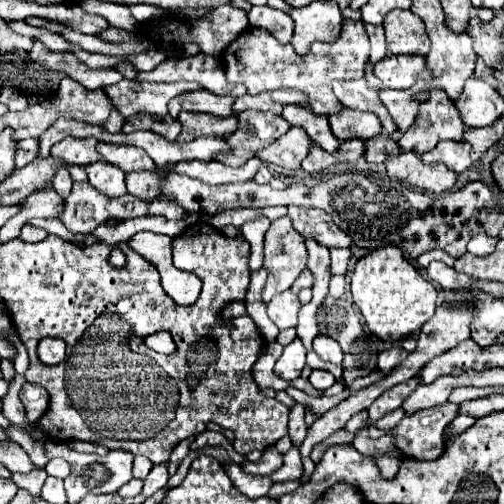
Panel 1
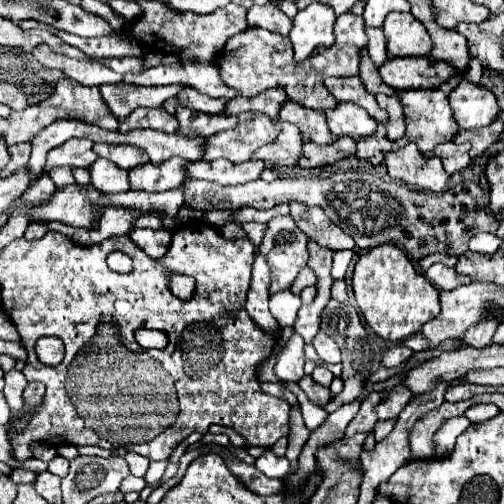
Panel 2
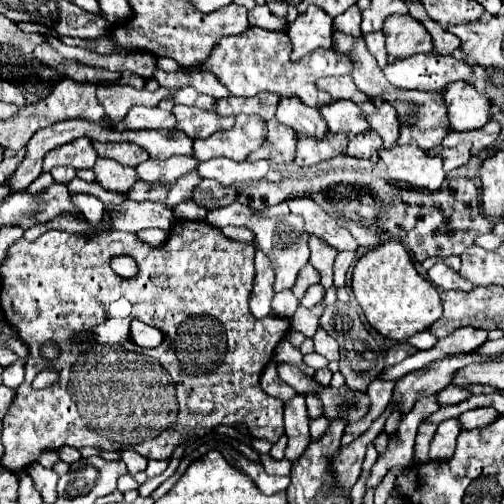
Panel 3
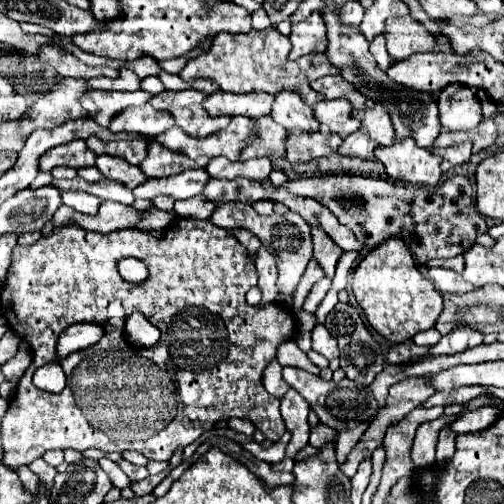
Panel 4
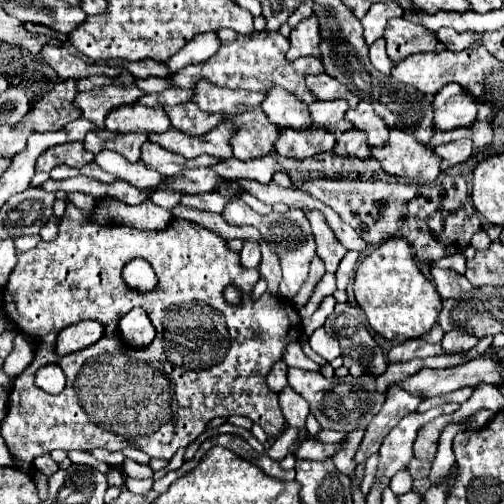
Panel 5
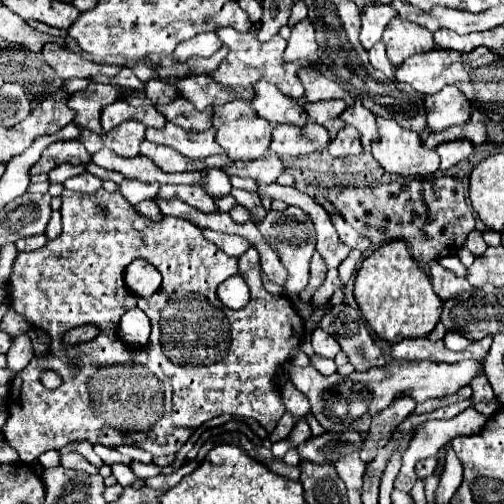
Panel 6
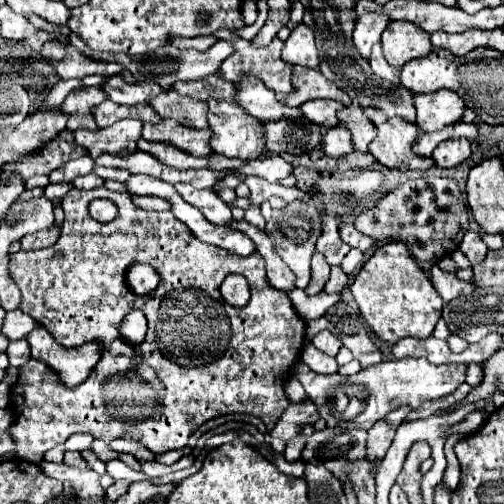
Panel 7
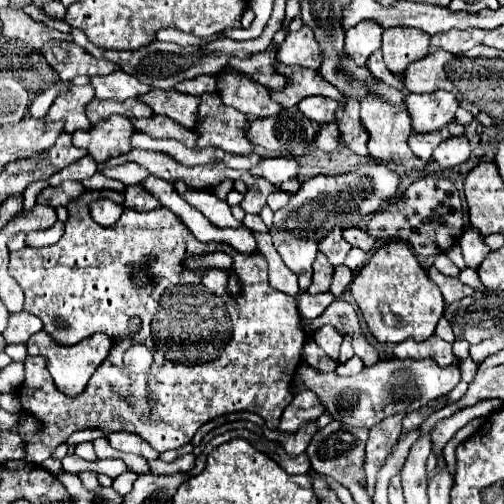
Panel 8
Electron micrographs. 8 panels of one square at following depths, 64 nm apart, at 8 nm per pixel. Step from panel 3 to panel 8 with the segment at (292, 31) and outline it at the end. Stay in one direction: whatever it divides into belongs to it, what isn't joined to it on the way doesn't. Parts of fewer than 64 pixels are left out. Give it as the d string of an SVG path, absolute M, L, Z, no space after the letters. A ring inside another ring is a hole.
M302 26L296 32L288 32L286 40L282 42L278 50L278 60L286 66L304 66L318 70L322 64L322 52L318 42L314 40L314 34L308 26Z

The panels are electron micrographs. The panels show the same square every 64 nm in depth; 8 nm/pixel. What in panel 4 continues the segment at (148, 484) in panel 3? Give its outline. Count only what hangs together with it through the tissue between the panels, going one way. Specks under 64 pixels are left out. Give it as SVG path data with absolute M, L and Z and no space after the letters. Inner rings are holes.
M163 472L158 473L155 476L150 475L139 482L132 482L130 488L133 490L135 495L139 497L151 494L154 488L163 480L164 477Z

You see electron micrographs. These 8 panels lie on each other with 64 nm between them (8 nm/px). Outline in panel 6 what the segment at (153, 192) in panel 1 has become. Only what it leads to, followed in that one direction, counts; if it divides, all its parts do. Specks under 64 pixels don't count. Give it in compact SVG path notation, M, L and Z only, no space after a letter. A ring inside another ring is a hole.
M148 140L142 142L140 154L148 156L164 172L194 172L194 170L210 168L206 160L190 160L186 156L180 156L180 152L172 152L172 148L168 146L152 144Z

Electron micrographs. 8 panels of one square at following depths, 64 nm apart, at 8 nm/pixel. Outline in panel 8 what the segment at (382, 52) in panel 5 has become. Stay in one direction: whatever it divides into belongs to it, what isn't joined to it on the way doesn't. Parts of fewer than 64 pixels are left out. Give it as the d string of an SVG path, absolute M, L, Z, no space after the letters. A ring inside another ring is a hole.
M376 50L376 52L368 58L368 64L366 64L366 66L368 66L370 72L372 72L378 80L382 80L384 84L394 86L394 88L398 88L398 90L404 90L402 78L396 76L396 74L392 74L392 72L386 68L386 64L384 64L384 60L382 60L382 50Z

